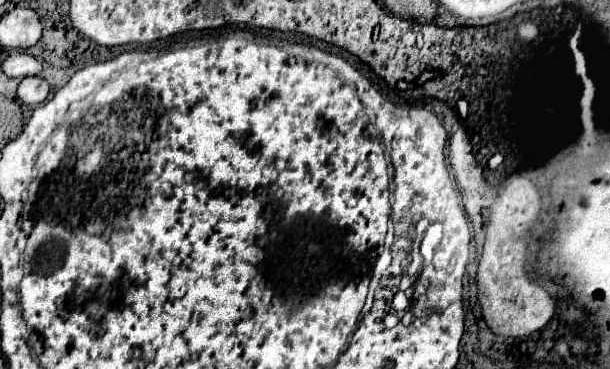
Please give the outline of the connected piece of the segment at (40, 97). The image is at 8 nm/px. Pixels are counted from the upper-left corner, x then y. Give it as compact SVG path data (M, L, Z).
M26 76L18 86L18 98L30 106L42 104L48 98L48 92L50 92L50 86L40 76Z

